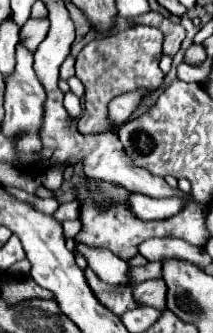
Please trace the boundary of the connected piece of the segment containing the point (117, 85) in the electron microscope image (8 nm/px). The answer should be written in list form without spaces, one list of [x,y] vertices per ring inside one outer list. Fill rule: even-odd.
[[[137,24],[137,26],[133,26],[125,32],[119,32],[115,36],[95,38],[79,52],[77,62],[75,62],[75,70],[77,70],[77,78],[85,86],[85,108],[83,108],[81,118],[77,120],[81,134],[103,132],[109,128],[107,104],[117,94],[135,90],[139,86],[155,90],[163,84],[165,74],[159,68],[161,44],[163,44],[163,32],[159,28]]]

